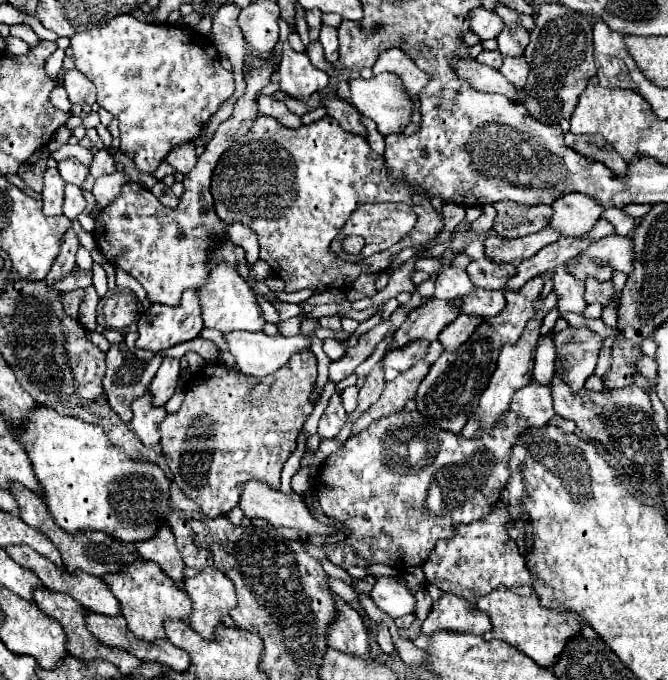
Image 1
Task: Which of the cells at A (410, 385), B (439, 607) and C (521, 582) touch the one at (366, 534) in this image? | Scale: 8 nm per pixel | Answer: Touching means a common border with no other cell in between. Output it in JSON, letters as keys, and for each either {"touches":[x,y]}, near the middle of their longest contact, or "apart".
{"A":{"touches":[376,420]},"B":"apart","C":{"touches":[455,531]}}

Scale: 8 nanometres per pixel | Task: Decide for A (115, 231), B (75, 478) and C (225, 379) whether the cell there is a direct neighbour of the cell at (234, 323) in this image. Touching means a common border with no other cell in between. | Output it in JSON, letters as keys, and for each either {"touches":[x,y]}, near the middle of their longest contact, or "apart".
{"A":{"touches":[207,279]},"B":"apart","C":"apart"}

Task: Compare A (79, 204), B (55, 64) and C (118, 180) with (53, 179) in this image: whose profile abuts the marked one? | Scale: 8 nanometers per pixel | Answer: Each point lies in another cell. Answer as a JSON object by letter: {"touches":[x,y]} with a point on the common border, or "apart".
{"A":{"touches":[63,198]},"B":"apart","C":"apart"}

